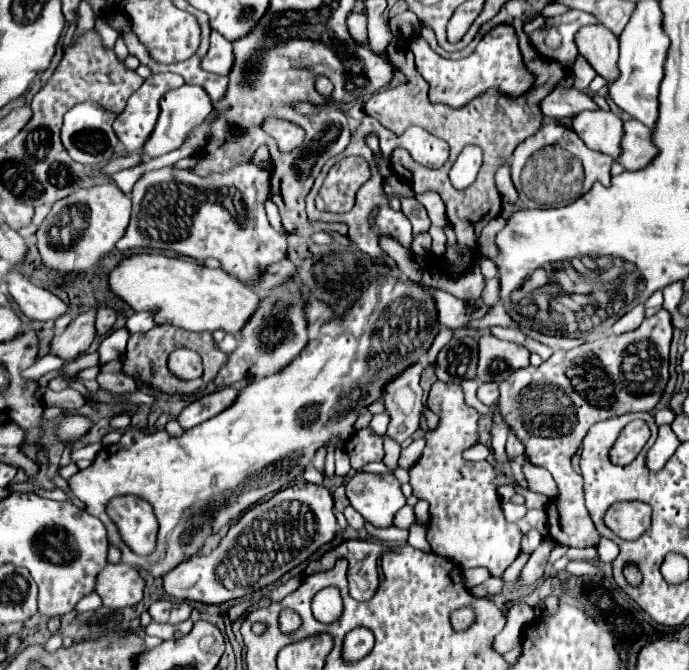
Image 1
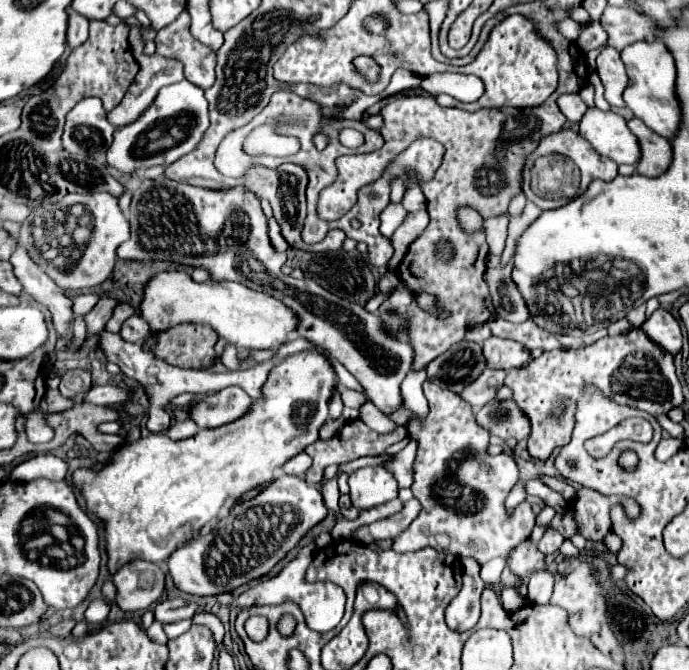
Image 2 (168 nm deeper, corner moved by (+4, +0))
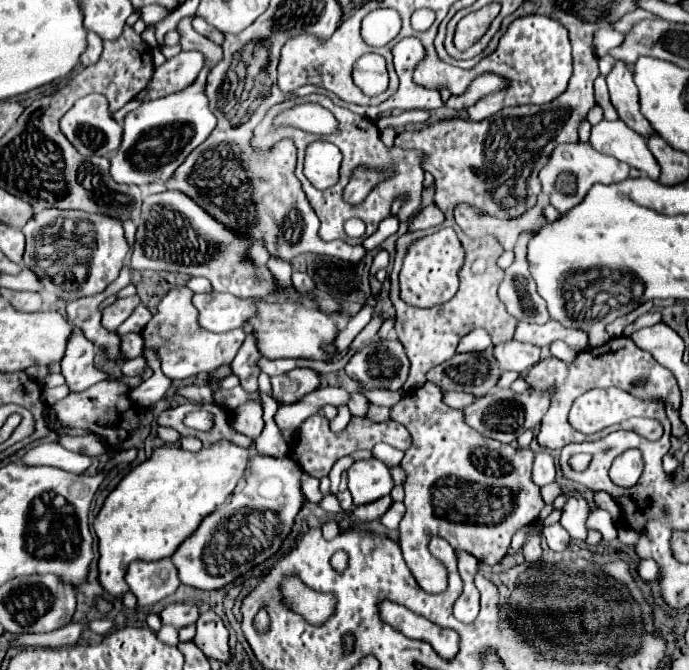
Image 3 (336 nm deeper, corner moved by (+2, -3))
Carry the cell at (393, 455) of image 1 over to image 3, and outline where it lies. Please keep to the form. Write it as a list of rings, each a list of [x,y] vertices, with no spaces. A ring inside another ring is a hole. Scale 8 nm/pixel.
[[[352,392],[348,402],[350,402],[350,412],[352,412],[352,416],[364,416],[364,414],[366,414],[366,410],[368,410],[368,400],[366,400],[362,394]]]

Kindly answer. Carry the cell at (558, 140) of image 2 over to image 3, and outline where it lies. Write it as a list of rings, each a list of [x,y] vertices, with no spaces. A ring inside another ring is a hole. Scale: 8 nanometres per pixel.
[[[578,142],[578,144],[562,144],[558,148],[554,148],[548,164],[540,170],[540,182],[542,182],[542,190],[544,194],[550,198],[550,204],[554,208],[558,208],[562,214],[572,210],[576,204],[580,204],[586,196],[586,192],[592,188],[592,184],[596,182],[602,182],[602,184],[614,184],[614,182],[622,182],[628,178],[628,172],[630,168],[626,164],[622,164],[620,160],[614,160],[610,156],[602,156],[600,152],[596,152],[590,144],[584,144],[584,142]],[[562,174],[572,174],[576,178],[576,190],[572,196],[566,196],[558,190],[558,178]]]

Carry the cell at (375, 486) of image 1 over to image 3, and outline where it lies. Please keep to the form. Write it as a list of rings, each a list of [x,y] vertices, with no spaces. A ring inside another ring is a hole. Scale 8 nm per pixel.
[[[378,458],[358,460],[348,470],[348,490],[352,494],[354,506],[362,506],[372,500],[378,500],[390,494],[392,488],[394,482],[390,470]]]

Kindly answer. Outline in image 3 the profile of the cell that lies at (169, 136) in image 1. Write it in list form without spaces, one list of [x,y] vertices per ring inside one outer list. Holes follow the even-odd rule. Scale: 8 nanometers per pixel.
[[[204,67],[198,80],[182,92],[146,102],[124,118],[120,148],[110,156],[110,174],[118,184],[152,184],[166,182],[186,156],[200,146],[216,126],[216,116],[208,108],[204,82],[210,70]]]

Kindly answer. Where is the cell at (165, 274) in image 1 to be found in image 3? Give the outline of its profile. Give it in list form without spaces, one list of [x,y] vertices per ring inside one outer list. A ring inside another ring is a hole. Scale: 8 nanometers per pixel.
[[[266,304],[266,308],[262,308],[254,320],[250,320],[250,326],[256,334],[258,348],[264,358],[302,358],[318,362],[330,362],[336,358],[336,352],[326,352],[324,346],[334,344],[340,326],[336,320],[316,308],[302,304]]]

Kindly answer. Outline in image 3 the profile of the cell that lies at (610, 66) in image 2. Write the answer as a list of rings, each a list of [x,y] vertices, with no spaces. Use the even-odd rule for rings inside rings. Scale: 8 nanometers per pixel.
[[[618,62],[612,72],[606,76],[608,88],[610,88],[610,100],[614,108],[618,110],[618,116],[622,122],[626,122],[634,132],[640,136],[654,134],[652,124],[642,116],[640,104],[638,104],[638,88],[634,84],[634,72],[624,64]]]

